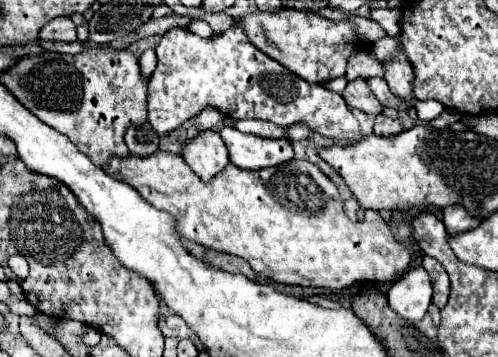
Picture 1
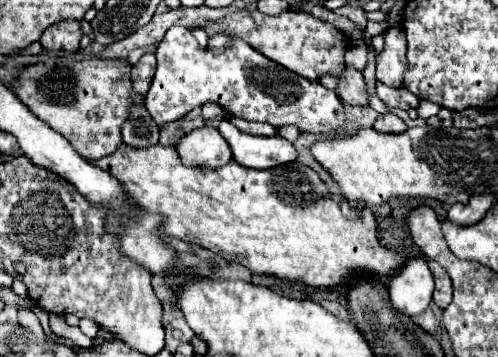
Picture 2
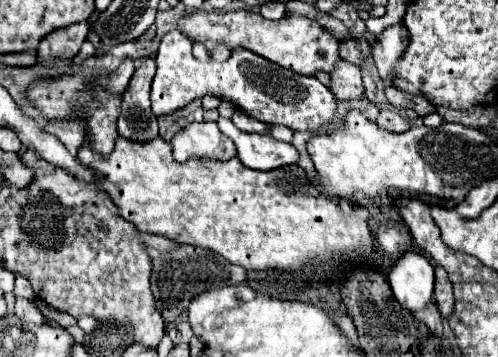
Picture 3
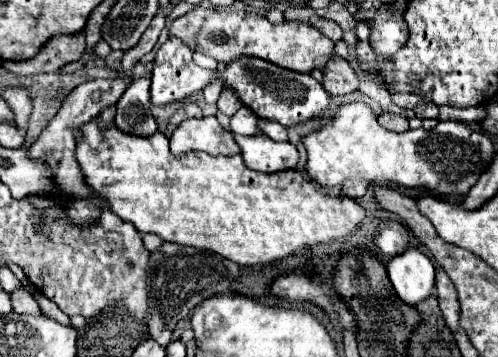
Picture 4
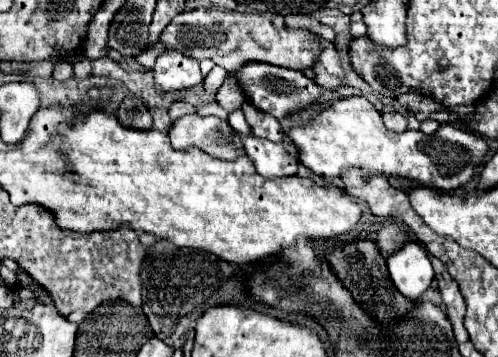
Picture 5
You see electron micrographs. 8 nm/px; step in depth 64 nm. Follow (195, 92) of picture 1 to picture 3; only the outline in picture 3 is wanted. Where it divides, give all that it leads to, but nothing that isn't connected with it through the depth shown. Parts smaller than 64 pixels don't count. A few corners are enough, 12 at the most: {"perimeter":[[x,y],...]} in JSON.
{"perimeter":[[178,28],[162,38],[154,116],[208,94],[264,124],[318,132],[338,102],[246,48],[200,62]]}

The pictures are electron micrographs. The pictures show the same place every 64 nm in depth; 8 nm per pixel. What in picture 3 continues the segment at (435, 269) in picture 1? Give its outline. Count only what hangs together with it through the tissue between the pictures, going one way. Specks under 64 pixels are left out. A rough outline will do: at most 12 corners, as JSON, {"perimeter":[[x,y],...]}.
{"perimeter":[[436,266],[434,300],[444,318],[452,314],[452,282]]}

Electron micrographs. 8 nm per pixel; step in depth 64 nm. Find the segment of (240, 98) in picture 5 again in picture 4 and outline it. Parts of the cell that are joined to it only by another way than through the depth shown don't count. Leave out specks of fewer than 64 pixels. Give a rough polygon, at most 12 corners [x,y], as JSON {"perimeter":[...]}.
{"perimeter":[[228,88],[222,90],[218,110],[232,116],[242,102]]}

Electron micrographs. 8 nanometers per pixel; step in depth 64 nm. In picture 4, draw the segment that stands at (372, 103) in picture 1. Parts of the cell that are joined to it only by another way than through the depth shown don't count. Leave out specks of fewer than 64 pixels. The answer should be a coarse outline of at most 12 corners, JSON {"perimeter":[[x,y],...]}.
{"perimeter":[[344,58],[324,68],[322,86],[330,96],[356,92],[360,80]]}

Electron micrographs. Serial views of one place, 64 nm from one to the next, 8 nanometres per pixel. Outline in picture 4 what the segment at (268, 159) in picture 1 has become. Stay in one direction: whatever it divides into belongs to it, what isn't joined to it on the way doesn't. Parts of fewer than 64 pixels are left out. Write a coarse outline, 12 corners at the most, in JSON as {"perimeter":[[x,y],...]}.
{"perimeter":[[228,116],[220,126],[234,136],[248,168],[268,174],[296,166],[298,150],[264,134],[232,132]]}

